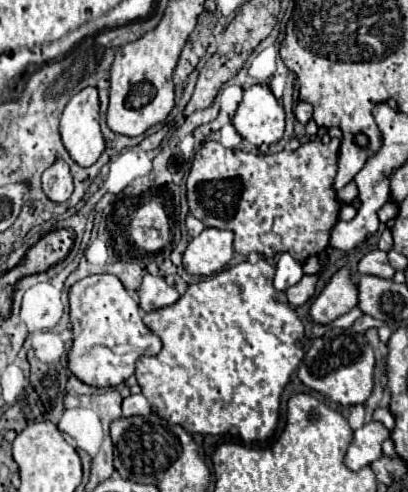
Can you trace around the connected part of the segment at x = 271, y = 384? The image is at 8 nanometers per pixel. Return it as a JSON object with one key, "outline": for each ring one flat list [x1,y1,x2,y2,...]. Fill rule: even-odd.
{"outline":[[259,259,257,263,243,261,243,263,235,265,235,267,223,269,221,273,217,273,213,277,207,277,205,281,189,285,185,295,175,305,151,311,151,313,147,313,143,317,143,323,149,327,149,331,155,333,163,341,163,349,161,349,159,355,155,355,155,357,141,357,141,359,137,359,137,365,135,365,137,383,141,387,141,393,151,403,153,413,157,413,161,419,165,419,169,423,181,425,189,433,203,433,203,435,225,435,225,433,229,433,229,435,239,435,247,443,251,443,251,441,265,441,265,439,269,439,273,435,273,431,277,427,277,421,279,421,279,397,281,397,285,385,289,383,291,373,297,369,297,365,303,359,303,349,297,347,297,341,303,339,303,335,305,335,303,323,297,317,297,313,289,307,285,293,277,291,273,287,273,275,275,275,275,267,269,265,265,259]]}

